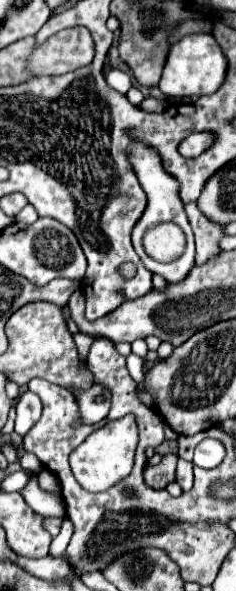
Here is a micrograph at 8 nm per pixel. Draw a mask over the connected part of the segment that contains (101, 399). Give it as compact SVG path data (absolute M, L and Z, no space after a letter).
M101 383L93 385L89 391L81 391L77 401L81 407L83 423L99 423L111 409L111 393Z

